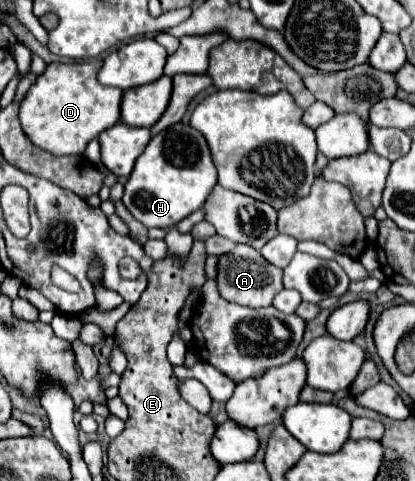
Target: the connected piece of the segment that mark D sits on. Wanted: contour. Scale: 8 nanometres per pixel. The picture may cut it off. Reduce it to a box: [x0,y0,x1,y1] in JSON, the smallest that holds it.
[18,60,122,156]

